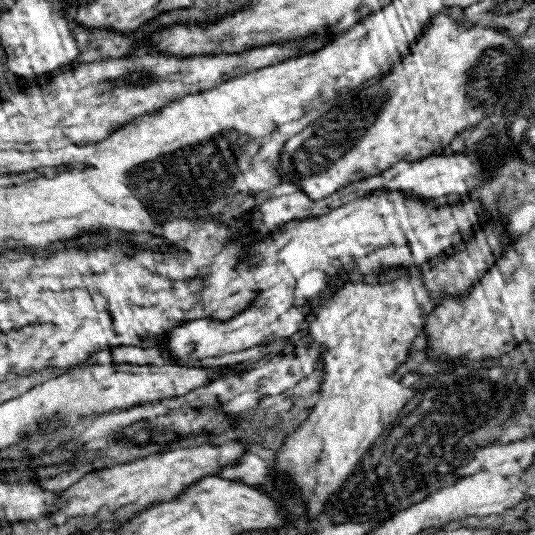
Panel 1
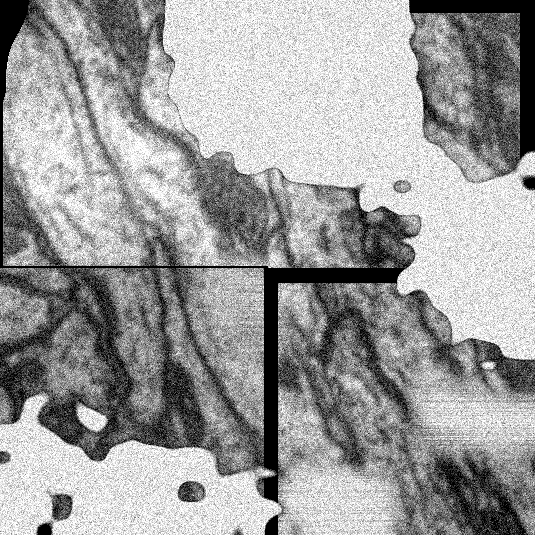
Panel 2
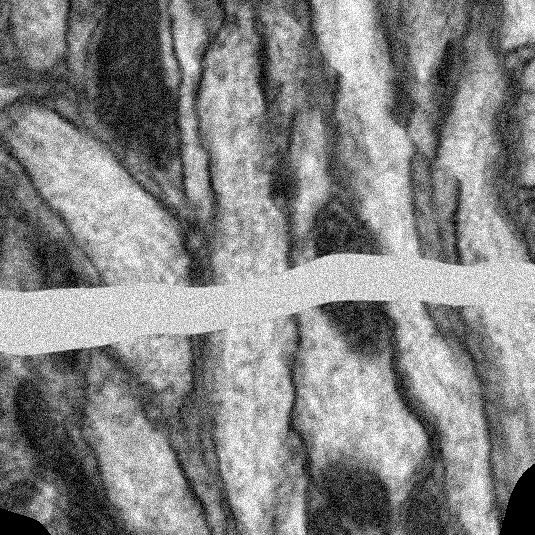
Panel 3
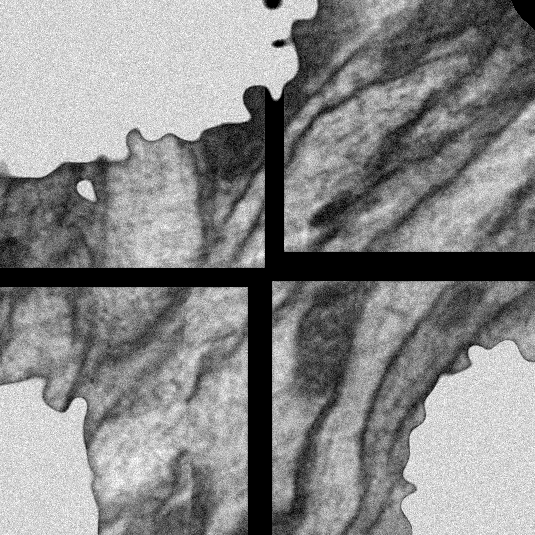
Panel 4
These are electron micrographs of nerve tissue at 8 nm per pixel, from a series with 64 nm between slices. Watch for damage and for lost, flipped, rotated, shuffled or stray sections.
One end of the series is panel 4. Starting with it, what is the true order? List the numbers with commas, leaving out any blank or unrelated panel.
4, 3, 2, 1

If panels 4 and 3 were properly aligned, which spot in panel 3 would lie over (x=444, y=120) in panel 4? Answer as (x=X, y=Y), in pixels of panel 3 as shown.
(x=287, y=37)

